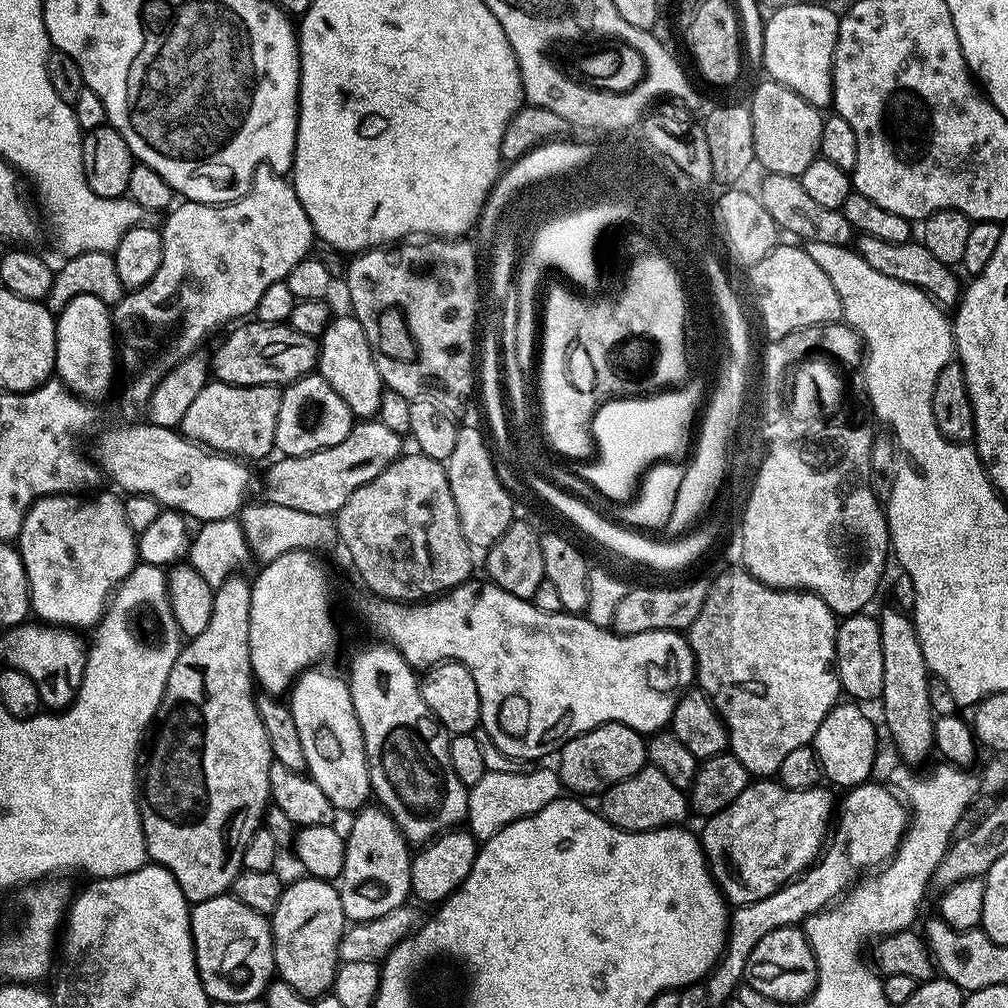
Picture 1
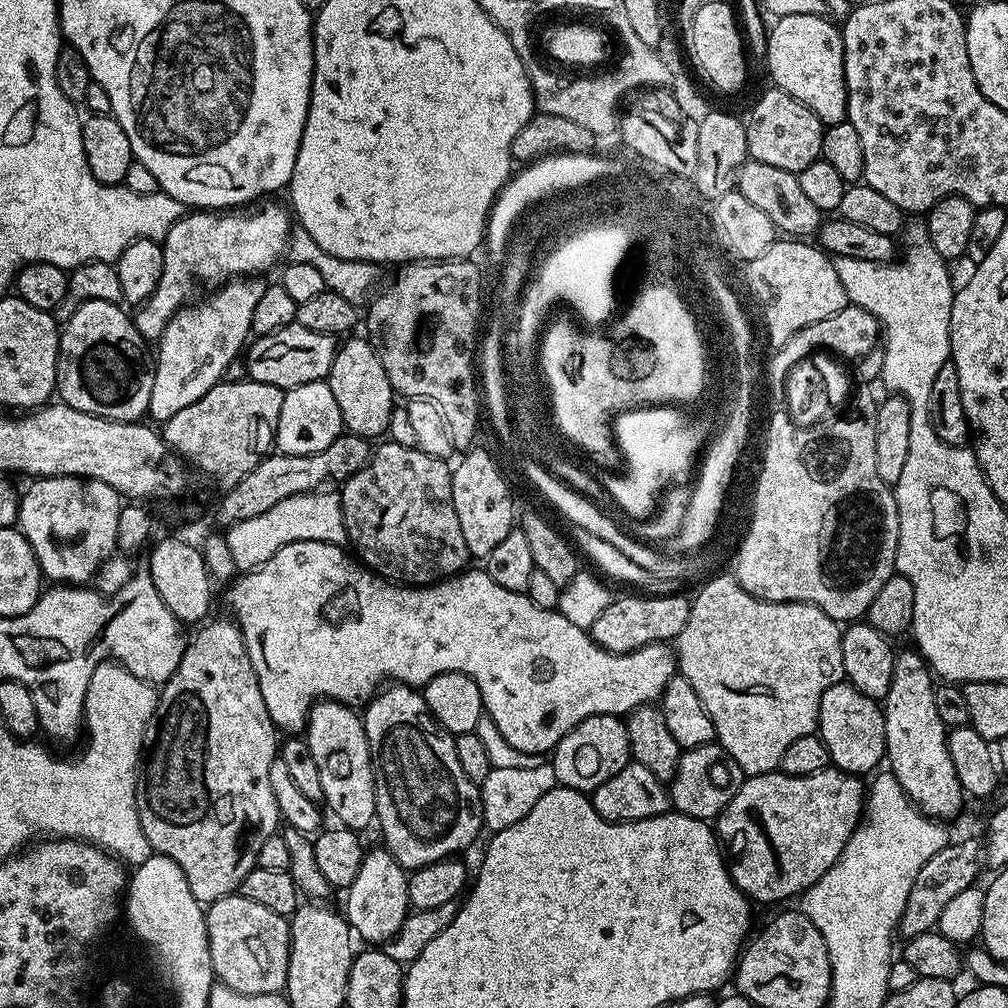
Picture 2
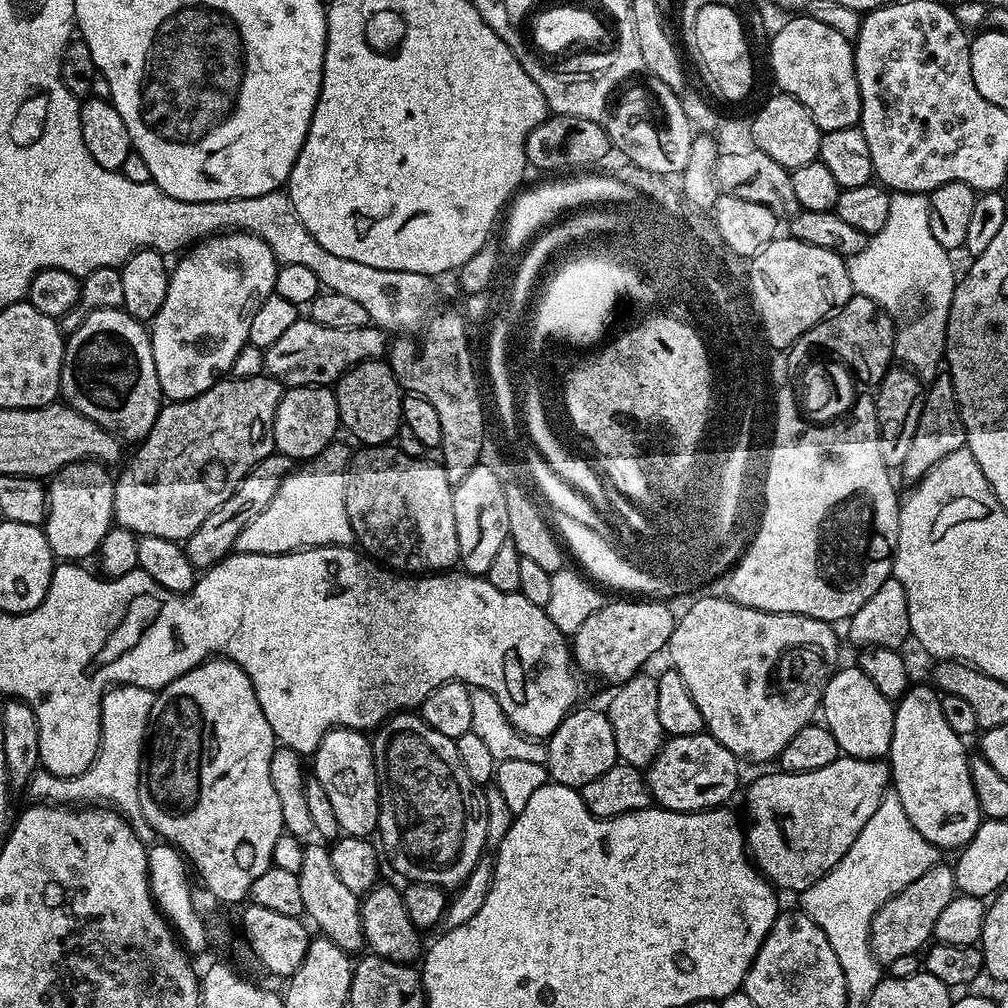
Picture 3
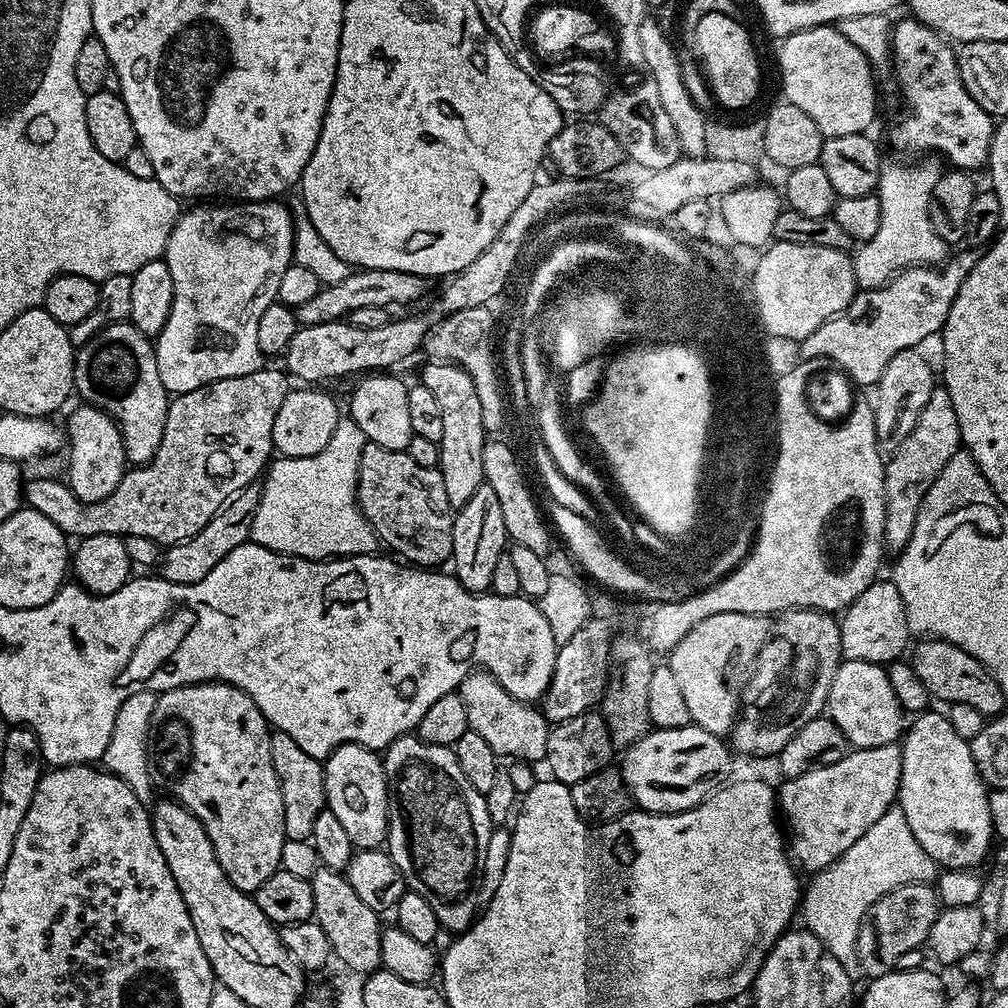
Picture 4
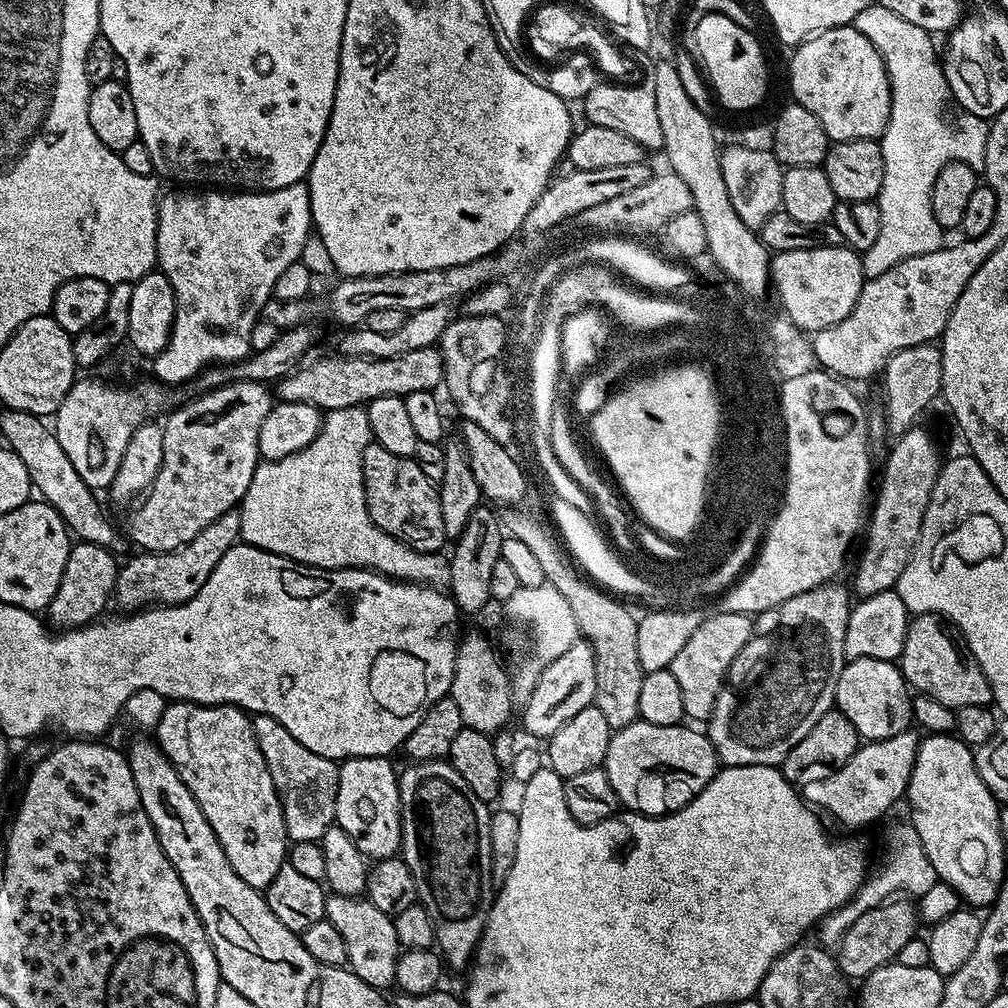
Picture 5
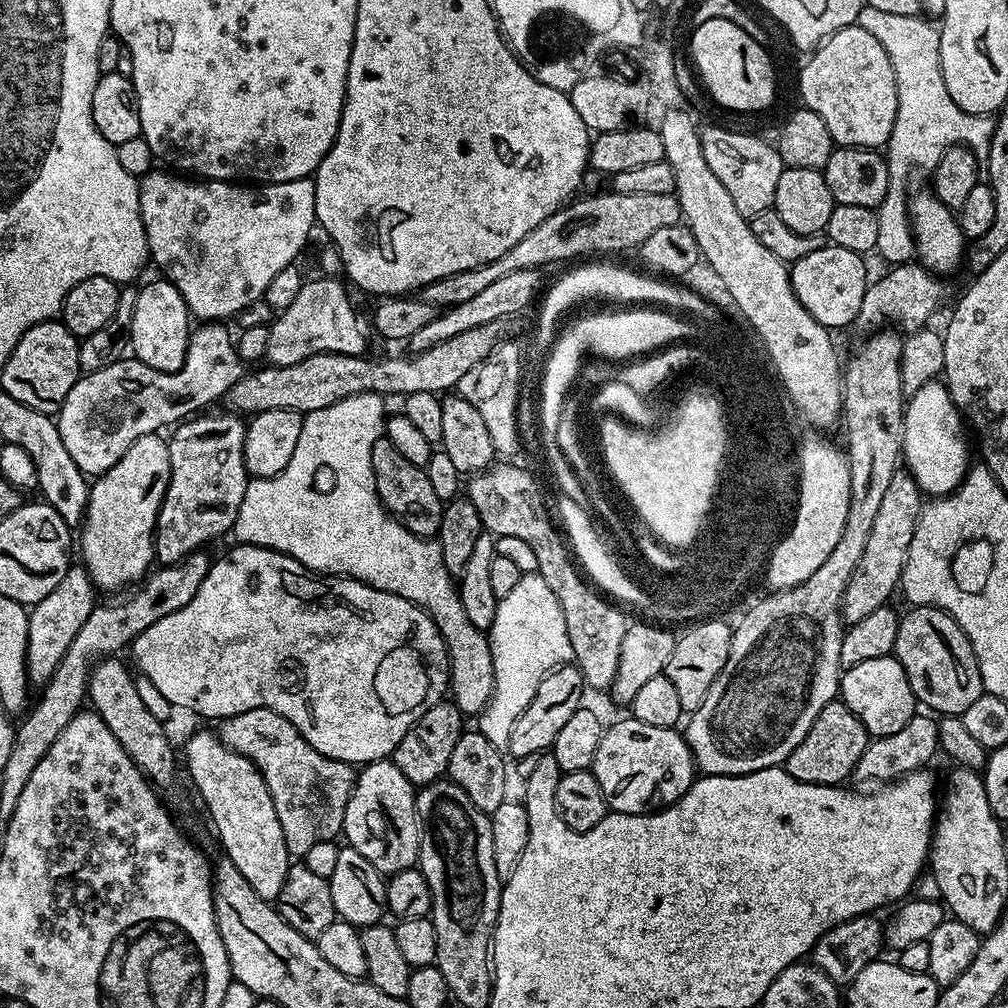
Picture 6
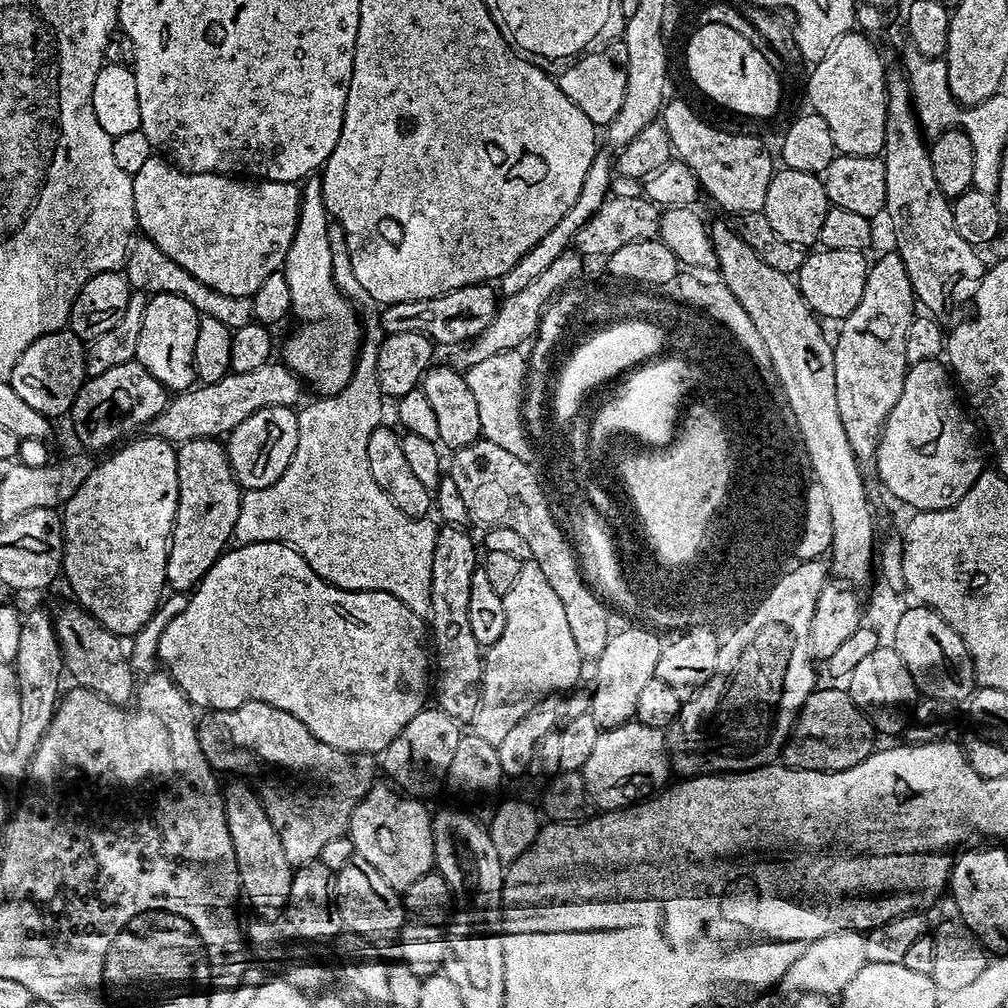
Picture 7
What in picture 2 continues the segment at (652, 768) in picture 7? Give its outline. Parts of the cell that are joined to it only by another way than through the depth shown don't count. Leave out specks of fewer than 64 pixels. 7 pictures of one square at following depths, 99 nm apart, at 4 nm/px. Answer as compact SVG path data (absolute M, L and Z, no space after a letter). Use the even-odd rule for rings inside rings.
M713 742L681 751L676 773L670 782L671 807L683 816L711 821L723 812L724 807L734 798L734 794L738 794L745 779L738 762L734 762L734 758L730 758L730 754L726 754L726 750L720 747L719 743Z

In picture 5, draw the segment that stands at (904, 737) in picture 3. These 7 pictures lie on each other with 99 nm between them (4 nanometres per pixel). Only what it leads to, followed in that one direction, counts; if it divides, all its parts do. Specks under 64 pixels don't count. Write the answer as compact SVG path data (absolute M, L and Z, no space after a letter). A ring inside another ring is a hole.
M928 734L918 746L918 758L910 774L906 805L912 811L910 823L934 866L936 879L941 884L949 884L960 895L961 901L973 909L987 909L996 901L996 896L1006 879L1004 873L1004 852L1006 845L1000 833L1000 809L993 789L988 789L976 760L972 757L973 749L955 734Z

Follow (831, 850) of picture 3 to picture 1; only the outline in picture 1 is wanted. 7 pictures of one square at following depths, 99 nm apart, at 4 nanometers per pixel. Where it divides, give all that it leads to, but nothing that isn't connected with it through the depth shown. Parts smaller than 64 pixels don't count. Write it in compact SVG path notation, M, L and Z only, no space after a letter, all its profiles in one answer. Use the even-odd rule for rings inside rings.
M760 778L749 783L723 812L707 817L702 831L704 856L729 905L758 902L774 894L819 857L834 820L834 800L832 804L827 790L824 786L790 790L775 779Z

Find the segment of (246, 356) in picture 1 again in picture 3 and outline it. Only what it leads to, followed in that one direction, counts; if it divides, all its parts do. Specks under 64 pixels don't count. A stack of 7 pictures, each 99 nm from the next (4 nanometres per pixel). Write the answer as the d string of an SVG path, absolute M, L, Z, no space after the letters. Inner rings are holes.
M301 318L274 345L266 348L262 356L265 371L285 387L327 387L337 382L354 365L381 359L387 349L388 334L376 325L335 329Z

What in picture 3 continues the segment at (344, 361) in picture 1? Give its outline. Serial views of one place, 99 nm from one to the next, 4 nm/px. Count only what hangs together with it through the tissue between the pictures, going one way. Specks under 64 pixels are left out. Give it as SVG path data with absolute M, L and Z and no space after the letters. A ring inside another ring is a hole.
M383 359L354 365L334 384L336 405L343 431L348 431L361 445L392 444L402 427L404 396L396 375Z

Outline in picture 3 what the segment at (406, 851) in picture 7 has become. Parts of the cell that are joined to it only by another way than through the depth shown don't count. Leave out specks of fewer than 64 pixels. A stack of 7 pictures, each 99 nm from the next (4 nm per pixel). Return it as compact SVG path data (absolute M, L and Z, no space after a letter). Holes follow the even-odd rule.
M331 728L316 747L315 760L314 778L322 782L326 795L330 797L330 806L334 806L334 818L338 818L341 833L371 837L380 822L380 786L376 782L369 737L354 728Z

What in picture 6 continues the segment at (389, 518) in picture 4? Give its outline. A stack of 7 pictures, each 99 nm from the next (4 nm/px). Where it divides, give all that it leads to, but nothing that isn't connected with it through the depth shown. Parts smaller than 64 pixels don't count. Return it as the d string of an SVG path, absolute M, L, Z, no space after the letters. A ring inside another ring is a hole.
M383 435L374 442L374 450L370 450L370 462L374 466L374 482L376 493L383 502L385 508L400 521L406 530L410 530L416 536L432 538L440 531L442 514L444 513L445 501L434 494L434 486L430 486L430 478L426 478L423 467L410 458L406 458Z

